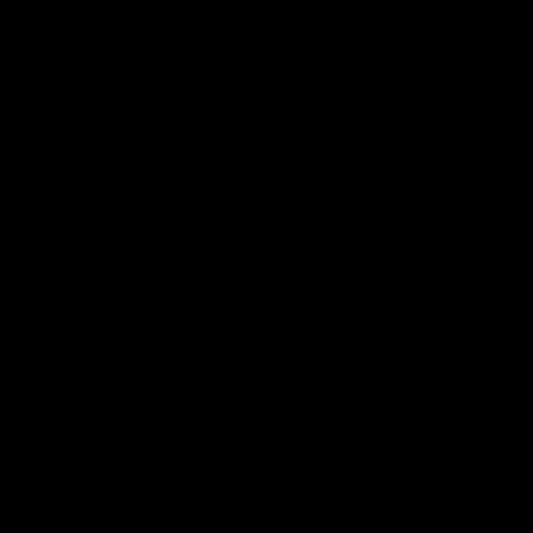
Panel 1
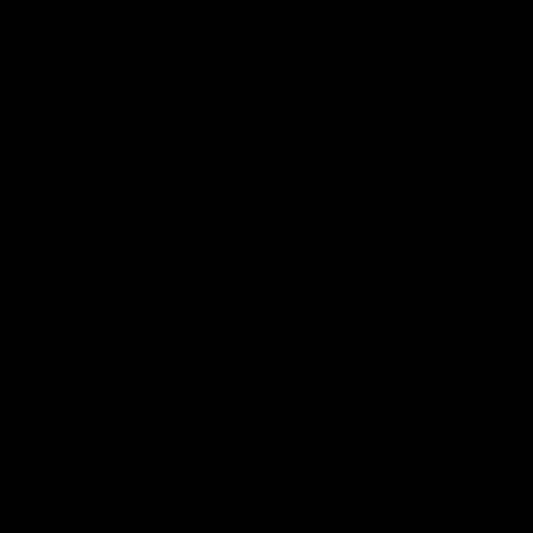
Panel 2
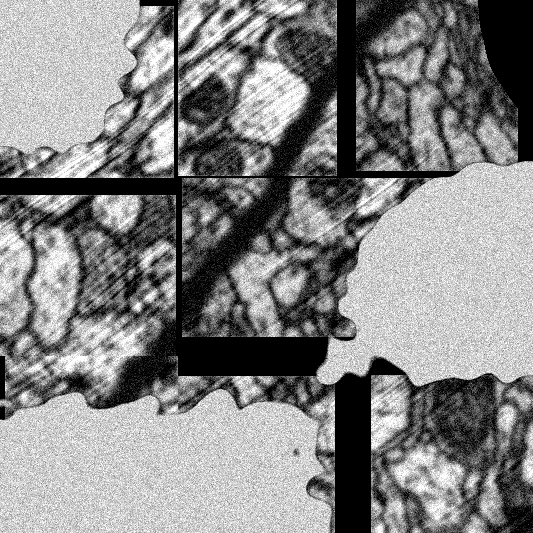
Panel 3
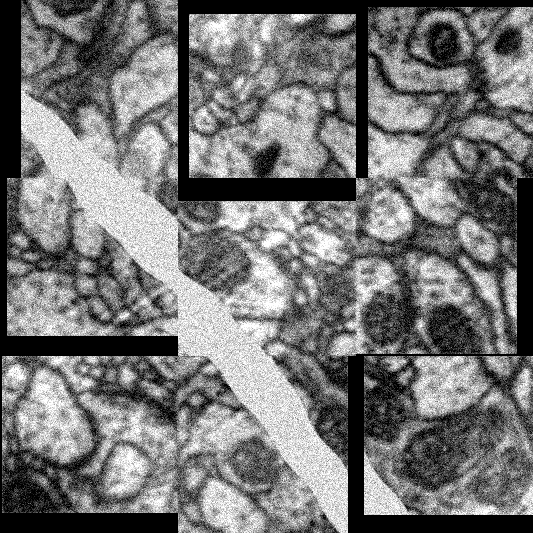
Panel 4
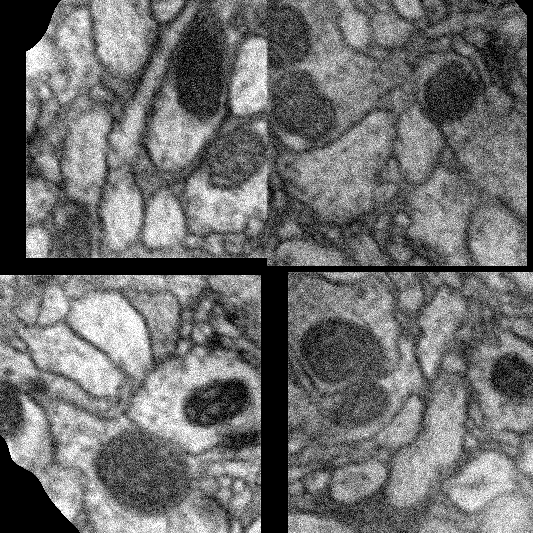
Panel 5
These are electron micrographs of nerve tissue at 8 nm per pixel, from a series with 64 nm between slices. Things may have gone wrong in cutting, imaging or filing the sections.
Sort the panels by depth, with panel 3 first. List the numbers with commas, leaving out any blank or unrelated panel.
3, 4, 5

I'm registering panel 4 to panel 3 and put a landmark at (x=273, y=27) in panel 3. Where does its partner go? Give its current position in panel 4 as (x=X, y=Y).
(x=518, y=400)

